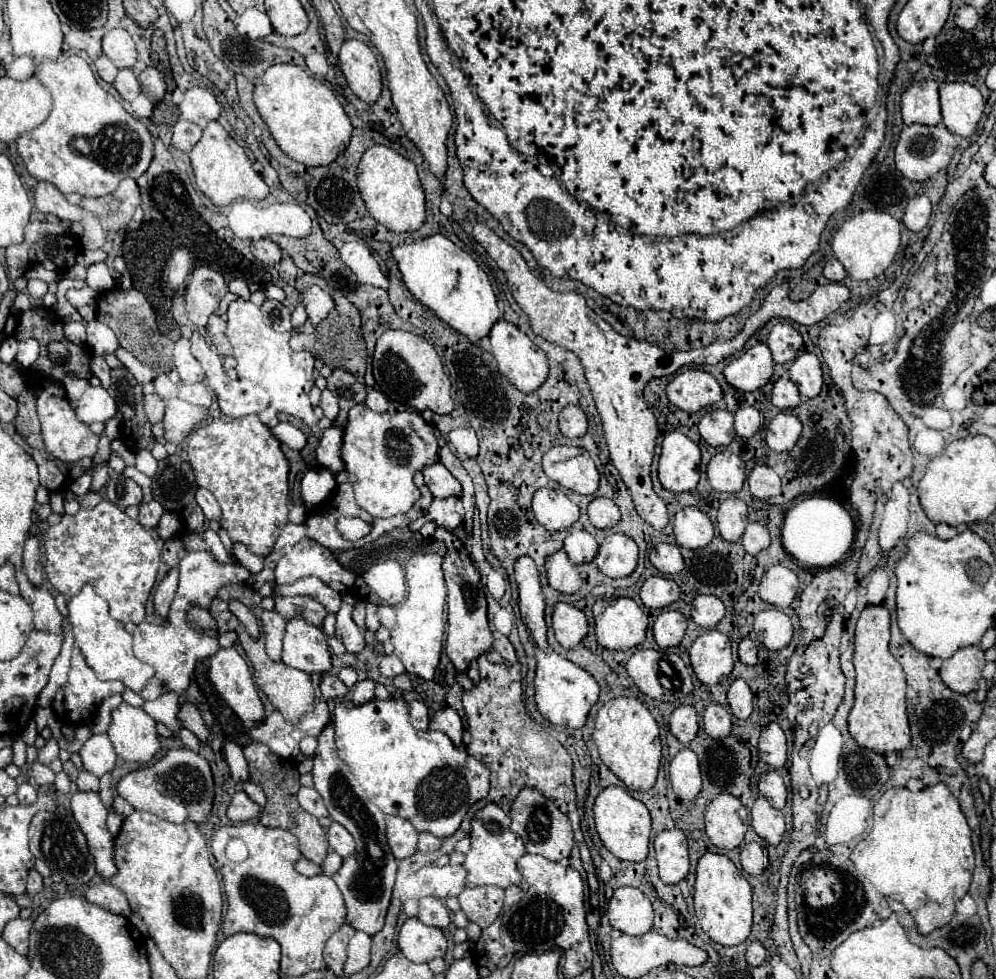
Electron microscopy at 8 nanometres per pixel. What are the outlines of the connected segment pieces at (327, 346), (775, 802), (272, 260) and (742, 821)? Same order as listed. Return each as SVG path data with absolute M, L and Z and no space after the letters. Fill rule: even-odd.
M299 273L295 287L297 289L309 289L311 285L319 285L327 293L331 293L331 297L335 299L335 311L331 311L329 317L325 317L317 325L317 329L313 333L305 334L293 331L289 341L290 347L299 353L301 351L303 353L313 353L315 359L319 359L321 363L325 363L331 369L345 369L345 371L353 373L355 377L363 377L365 375L365 363L367 363L367 351L365 351L365 341L361 332L361 319L359 319L357 307L341 291L331 289L323 277L309 275L309 273Z
M777 771L765 773L759 779L759 791L761 795L775 807L775 809L783 809L785 801L787 801L787 785L783 781L783 777Z
M259 239L259 241L253 241L251 243L251 253L265 265L277 265L283 257L279 245L275 245L273 241L269 239Z
M729 793L717 795L705 813L707 837L719 849L731 851L743 843L747 831L747 815L741 801Z

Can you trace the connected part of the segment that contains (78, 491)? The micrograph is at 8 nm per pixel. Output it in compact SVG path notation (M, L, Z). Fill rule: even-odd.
M87 471L85 475L81 475L79 479L75 479L73 483L71 483L71 493L75 493L77 497L83 497L87 491L89 491L89 485L91 485L92 476L91 471Z

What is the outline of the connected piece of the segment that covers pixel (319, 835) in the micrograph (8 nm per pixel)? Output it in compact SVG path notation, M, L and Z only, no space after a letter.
M249 743L245 749L245 759L249 763L249 773L251 773L251 781L257 783L265 795L267 795L267 805L265 811L261 813L259 821L267 827L283 827L287 831L291 831L297 839L299 839L299 847L303 851L303 857L321 865L327 851L329 851L329 843L325 837L323 827L319 825L317 817L313 817L311 813L303 811L297 803L297 791L299 791L299 771L295 767L295 761L287 761L277 757L267 745L263 743Z

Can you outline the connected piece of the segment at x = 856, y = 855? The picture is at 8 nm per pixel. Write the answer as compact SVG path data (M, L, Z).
M943 783L925 787L917 793L905 787L895 787L885 791L875 803L871 833L851 851L851 861L879 893L903 903L915 917L919 933L927 935L953 919L955 903L969 891L975 869L971 836L972 831L961 813L959 801Z

